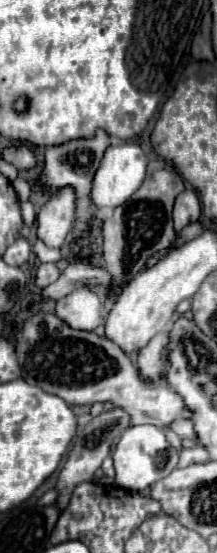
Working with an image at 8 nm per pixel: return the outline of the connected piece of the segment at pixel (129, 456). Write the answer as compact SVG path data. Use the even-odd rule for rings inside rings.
M130 426L124 430L116 450L112 454L116 484L126 490L146 490L160 478L168 476L178 462L178 450L166 442L164 432L158 426Z

